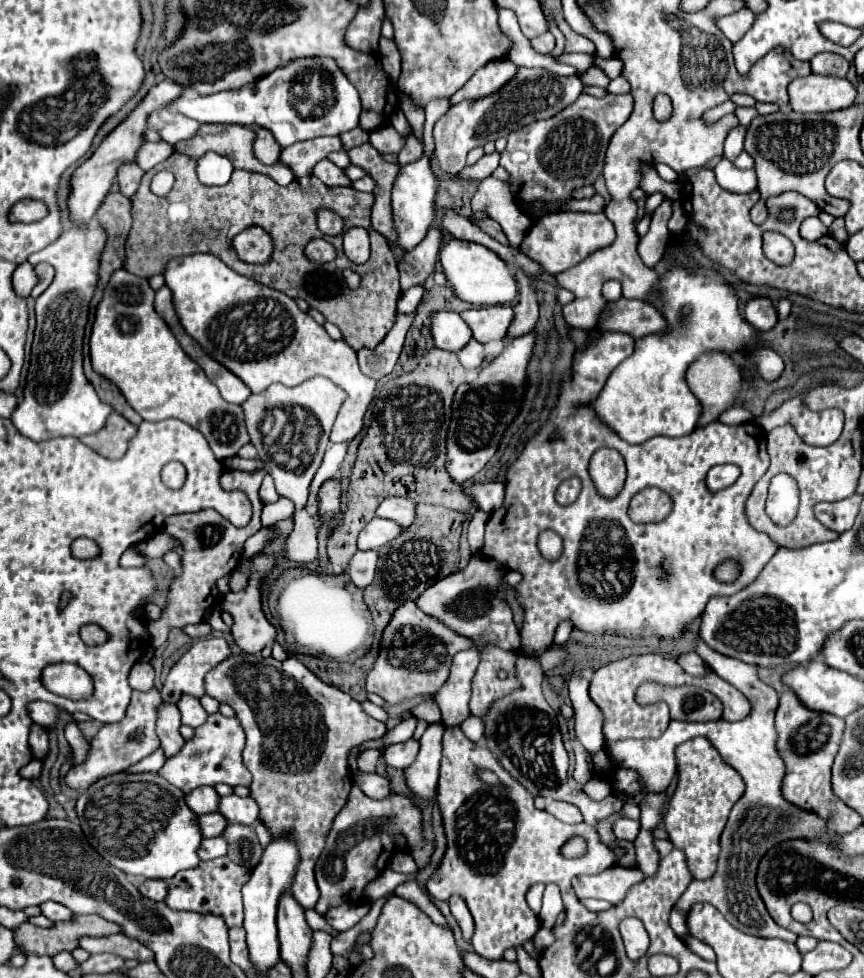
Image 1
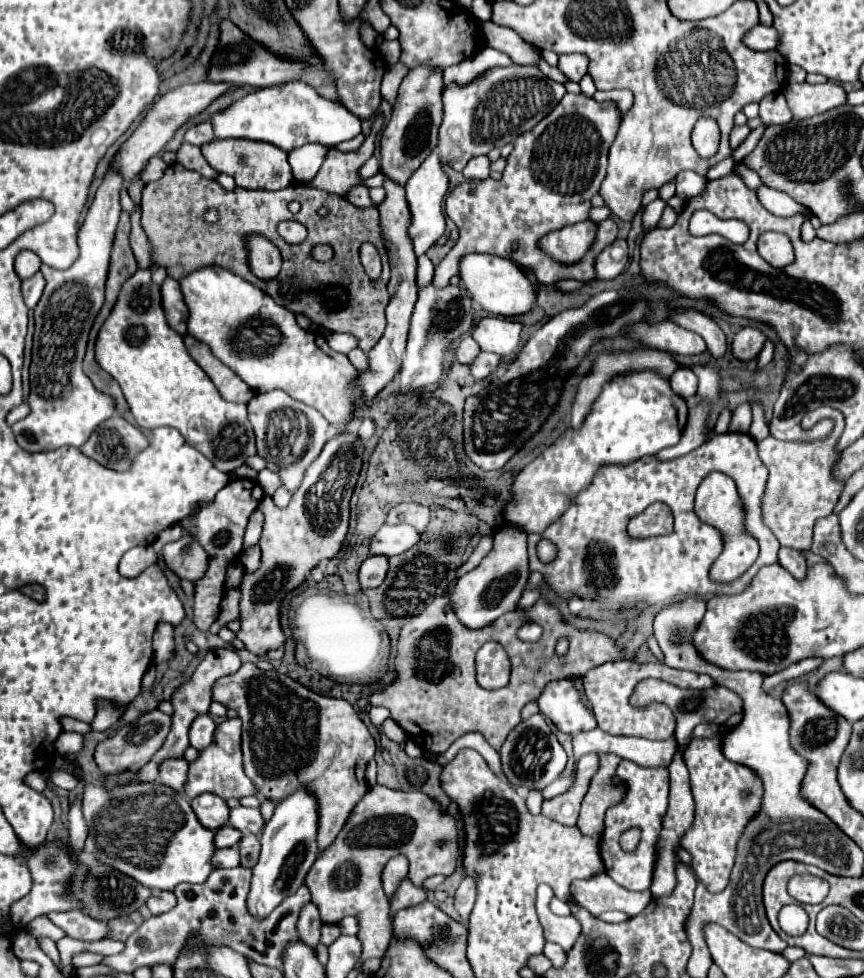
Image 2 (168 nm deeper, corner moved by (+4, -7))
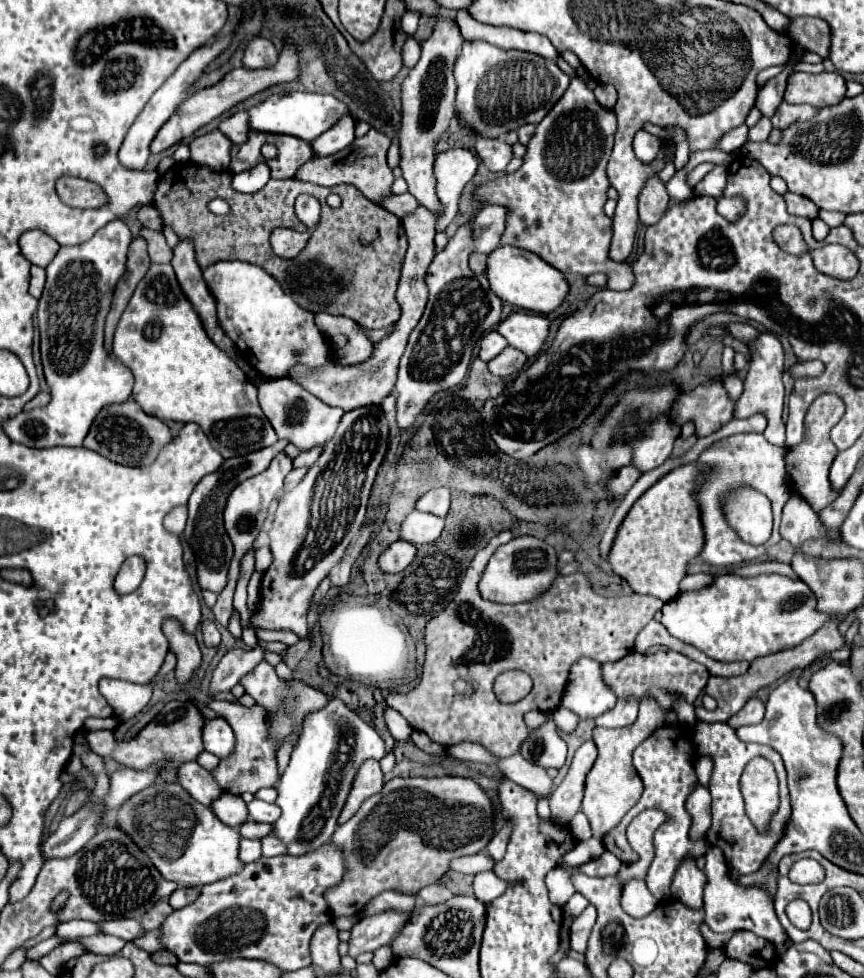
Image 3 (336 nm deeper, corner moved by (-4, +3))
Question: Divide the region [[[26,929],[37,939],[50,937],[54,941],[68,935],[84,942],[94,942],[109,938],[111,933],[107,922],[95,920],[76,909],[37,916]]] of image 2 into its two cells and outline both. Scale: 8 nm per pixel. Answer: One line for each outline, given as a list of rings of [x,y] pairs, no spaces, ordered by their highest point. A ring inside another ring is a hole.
[[[68,910],[66,912],[52,912],[47,914],[49,920],[62,930],[70,938],[83,940],[84,942],[94,942],[109,938],[111,933],[107,922],[95,920],[80,910]]]
[[[47,915],[37,916],[34,920],[31,920],[26,929],[37,939],[50,937],[51,940],[57,941],[66,936],[66,932],[62,930],[62,927],[53,924]]]

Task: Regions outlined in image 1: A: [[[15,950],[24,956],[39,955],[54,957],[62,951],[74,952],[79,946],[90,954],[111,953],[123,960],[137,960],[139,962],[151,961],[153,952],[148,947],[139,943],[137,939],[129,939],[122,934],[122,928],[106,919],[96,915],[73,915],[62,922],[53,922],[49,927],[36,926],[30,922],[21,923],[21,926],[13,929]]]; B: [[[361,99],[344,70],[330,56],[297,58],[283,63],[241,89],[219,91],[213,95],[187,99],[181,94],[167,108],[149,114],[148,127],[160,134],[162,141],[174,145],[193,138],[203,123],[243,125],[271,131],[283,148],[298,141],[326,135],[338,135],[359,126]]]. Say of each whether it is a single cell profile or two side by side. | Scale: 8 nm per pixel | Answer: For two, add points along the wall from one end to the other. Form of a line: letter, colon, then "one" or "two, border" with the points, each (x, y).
A: two, border (120, 932), (105, 936), (84, 936), (79, 941), (79, 945)
B: two, border (166, 108), (193, 118), (200, 124)

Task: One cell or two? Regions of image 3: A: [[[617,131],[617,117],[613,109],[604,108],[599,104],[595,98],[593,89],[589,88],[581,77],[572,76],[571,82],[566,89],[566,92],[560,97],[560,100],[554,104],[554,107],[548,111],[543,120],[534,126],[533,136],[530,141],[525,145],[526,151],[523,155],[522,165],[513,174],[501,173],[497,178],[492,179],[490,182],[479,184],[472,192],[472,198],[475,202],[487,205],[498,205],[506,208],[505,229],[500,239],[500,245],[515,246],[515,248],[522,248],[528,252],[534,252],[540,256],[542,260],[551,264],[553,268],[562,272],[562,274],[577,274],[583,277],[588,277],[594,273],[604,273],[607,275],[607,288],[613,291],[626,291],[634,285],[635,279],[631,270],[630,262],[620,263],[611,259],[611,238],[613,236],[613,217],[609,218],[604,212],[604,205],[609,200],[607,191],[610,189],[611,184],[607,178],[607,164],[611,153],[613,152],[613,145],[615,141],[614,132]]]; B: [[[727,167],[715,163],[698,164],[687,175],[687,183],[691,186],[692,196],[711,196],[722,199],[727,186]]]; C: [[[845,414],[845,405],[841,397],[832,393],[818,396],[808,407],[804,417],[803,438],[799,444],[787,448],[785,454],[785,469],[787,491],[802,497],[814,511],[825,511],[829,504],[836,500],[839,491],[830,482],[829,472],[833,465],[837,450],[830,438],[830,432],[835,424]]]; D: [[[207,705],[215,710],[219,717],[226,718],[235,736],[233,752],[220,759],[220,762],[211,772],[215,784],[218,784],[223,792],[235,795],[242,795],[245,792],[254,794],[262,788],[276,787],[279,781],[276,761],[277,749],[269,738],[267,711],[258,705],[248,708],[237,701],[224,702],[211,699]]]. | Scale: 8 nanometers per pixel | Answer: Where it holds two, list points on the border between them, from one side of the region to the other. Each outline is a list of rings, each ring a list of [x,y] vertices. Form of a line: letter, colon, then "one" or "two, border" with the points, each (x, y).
A: one
B: two, border (716, 164), (704, 176), (692, 189)
C: one
D: one

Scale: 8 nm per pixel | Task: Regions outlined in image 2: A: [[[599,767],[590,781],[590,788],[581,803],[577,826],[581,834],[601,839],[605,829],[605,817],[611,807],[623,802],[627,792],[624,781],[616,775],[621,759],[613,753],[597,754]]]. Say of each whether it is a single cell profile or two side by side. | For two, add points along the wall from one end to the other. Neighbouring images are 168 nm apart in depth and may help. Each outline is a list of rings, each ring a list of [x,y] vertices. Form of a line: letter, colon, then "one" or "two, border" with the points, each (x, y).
A: one

